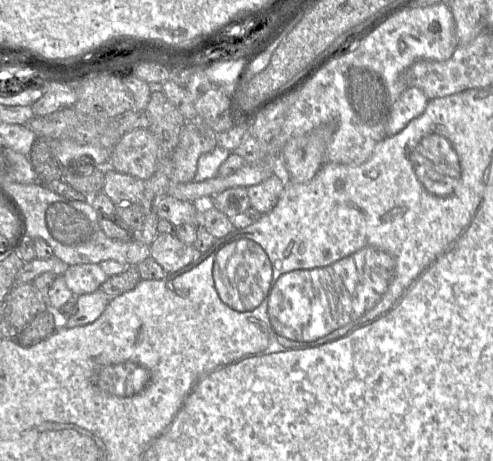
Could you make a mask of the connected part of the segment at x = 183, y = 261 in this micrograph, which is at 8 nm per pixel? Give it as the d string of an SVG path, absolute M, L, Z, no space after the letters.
M157 234L150 249L150 256L167 273L175 273L185 268L202 255L193 245L186 245L171 234Z

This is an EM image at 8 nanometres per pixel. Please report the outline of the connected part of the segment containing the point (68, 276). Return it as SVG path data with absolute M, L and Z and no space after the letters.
M77 264L69 266L61 275L66 286L75 296L93 293L100 290L108 276L98 264Z

